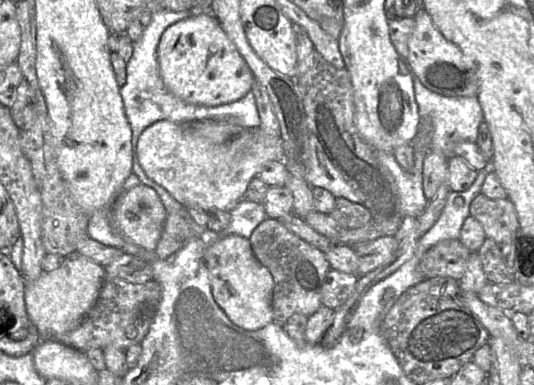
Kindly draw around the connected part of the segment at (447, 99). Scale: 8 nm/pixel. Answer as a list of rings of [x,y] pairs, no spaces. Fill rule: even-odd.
[[[414,77],[413,80],[415,100],[418,105],[420,122],[421,117],[428,117],[433,125],[433,133],[431,137],[431,149],[441,152],[448,156],[453,155],[453,148],[456,143],[460,141],[477,141],[479,126],[484,120],[483,111],[478,101],[477,96],[445,96],[439,93],[433,92],[425,87],[421,81]]]

